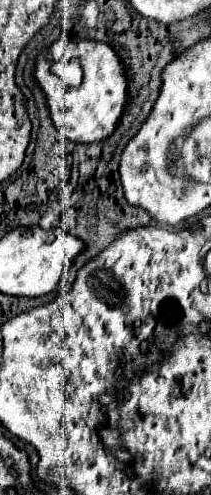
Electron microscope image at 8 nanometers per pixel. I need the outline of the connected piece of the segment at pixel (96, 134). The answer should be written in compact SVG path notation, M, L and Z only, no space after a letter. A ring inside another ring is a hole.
M61 41L57 43L65 51L65 55L79 55L83 61L85 77L79 87L69 87L65 85L57 75L49 71L51 63L55 61L55 45L49 49L47 55L39 55L33 67L33 75L41 91L45 93L49 111L53 121L57 123L59 131L75 141L75 143L95 143L95 141L105 141L117 127L125 103L127 103L127 77L125 77L125 67L119 61L117 53L109 43L99 43L99 41ZM69 43L69 45L67 45Z

